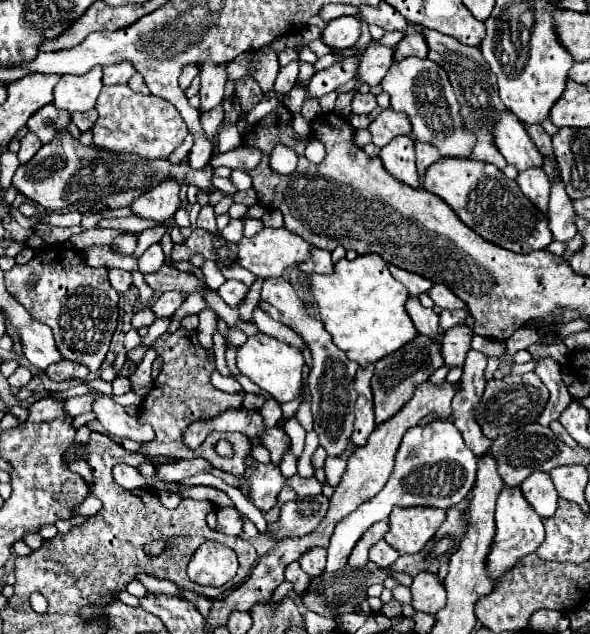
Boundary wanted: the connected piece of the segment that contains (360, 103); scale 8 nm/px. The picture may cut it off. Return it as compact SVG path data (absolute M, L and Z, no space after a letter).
M357 93L353 99L353 113L357 113L357 115L367 115L375 107L377 107L377 99L373 93L365 93L365 95Z

